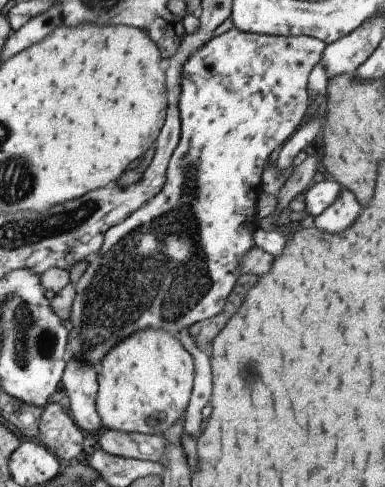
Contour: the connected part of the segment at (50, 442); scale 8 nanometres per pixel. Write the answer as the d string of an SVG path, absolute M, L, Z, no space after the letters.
M50 402L46 405L39 423L40 436L44 446L53 452L62 463L66 463L75 458L81 452L83 439L86 433L80 429L80 426L73 420L69 410L63 409L59 403Z

